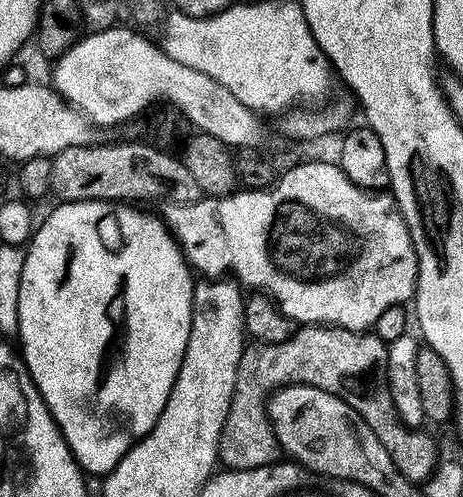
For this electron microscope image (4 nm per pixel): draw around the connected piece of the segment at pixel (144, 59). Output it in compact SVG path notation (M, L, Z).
M115 24L98 33L87 33L79 37L67 52L53 63L54 82L52 86L65 101L69 102L75 110L81 110L95 127L116 126L134 118L145 106L160 100L171 102L188 121L195 127L195 131L214 136L227 148L234 146L258 146L262 142L262 128L258 124L259 118L255 111L250 110L224 84L212 80L204 72L191 66L180 64L166 55L165 49L153 46L137 29L129 25Z

